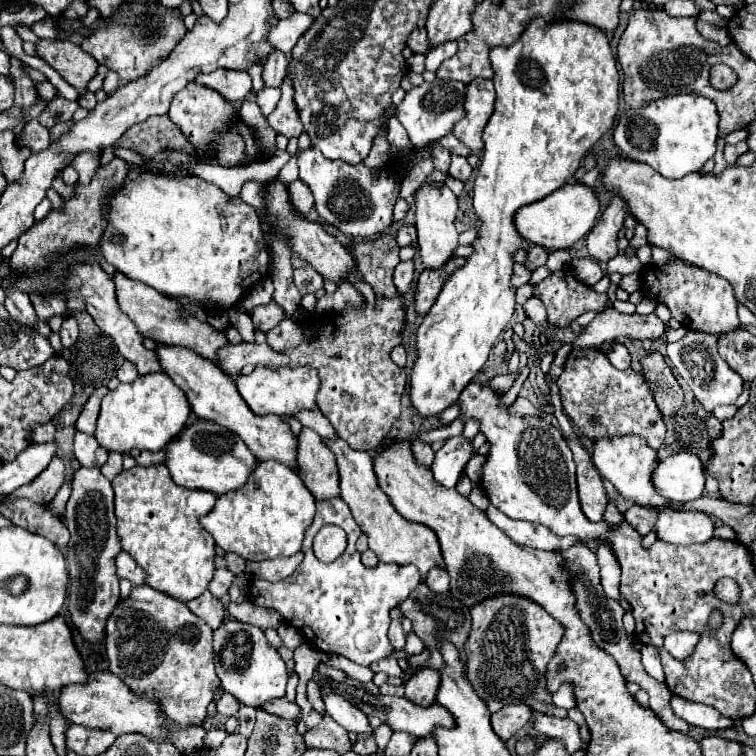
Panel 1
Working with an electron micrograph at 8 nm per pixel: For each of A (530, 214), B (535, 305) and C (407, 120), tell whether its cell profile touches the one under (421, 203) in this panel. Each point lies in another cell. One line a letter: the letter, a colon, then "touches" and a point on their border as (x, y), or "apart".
A: apart
B: apart
C: apart

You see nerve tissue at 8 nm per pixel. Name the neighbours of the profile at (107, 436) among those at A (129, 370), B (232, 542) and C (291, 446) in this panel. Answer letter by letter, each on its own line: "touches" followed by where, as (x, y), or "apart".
A: touches (131, 381)
B: apart
C: touches (178, 387)

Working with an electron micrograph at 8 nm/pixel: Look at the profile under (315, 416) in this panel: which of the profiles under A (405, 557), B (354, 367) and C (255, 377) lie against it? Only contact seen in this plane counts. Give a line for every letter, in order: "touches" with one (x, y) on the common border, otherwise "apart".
A: touches (331, 440)
B: touches (329, 420)
C: touches (306, 410)

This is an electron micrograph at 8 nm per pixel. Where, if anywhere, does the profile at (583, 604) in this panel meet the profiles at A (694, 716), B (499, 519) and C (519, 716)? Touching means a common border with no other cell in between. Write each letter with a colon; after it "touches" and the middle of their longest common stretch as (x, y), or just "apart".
A: touches (676, 714)
B: touches (570, 546)
C: apart

